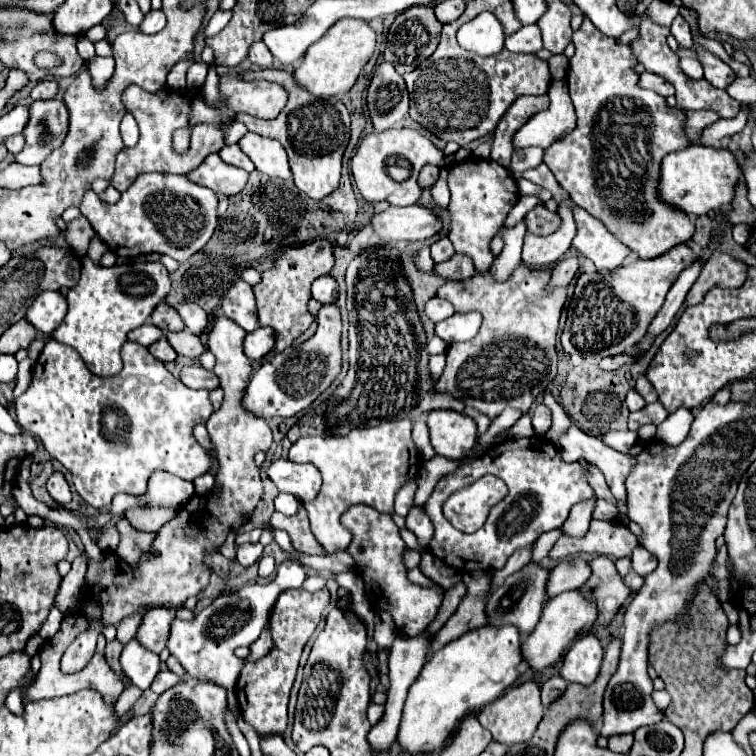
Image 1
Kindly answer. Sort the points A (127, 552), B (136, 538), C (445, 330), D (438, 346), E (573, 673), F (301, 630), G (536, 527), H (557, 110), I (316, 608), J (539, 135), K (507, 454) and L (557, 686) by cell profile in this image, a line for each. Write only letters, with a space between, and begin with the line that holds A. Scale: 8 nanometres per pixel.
A B
C
D
E
F I
G K
H J
L

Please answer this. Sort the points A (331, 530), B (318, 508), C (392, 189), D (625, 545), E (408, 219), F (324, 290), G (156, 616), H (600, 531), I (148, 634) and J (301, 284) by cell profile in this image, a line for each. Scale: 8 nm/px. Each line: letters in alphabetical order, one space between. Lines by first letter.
A B
C
D H
E
F
G I
J

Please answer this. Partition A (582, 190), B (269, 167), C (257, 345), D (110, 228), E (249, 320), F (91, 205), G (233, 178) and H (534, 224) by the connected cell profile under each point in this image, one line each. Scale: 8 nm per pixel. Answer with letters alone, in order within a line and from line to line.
A
B
C
D F
E
G
H

